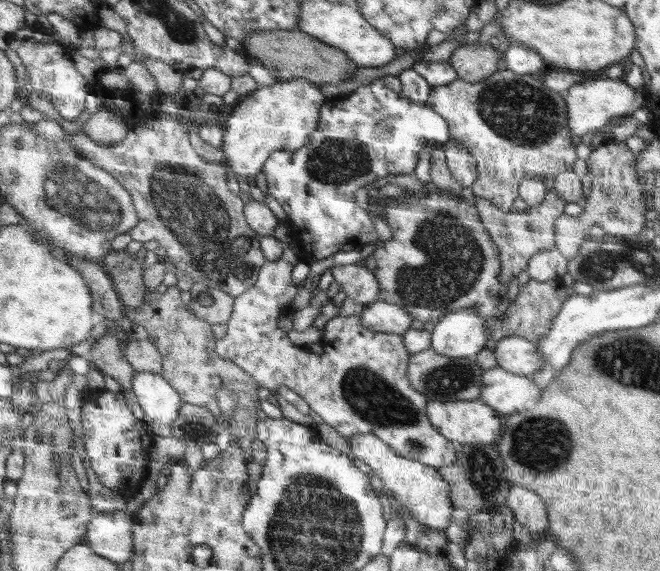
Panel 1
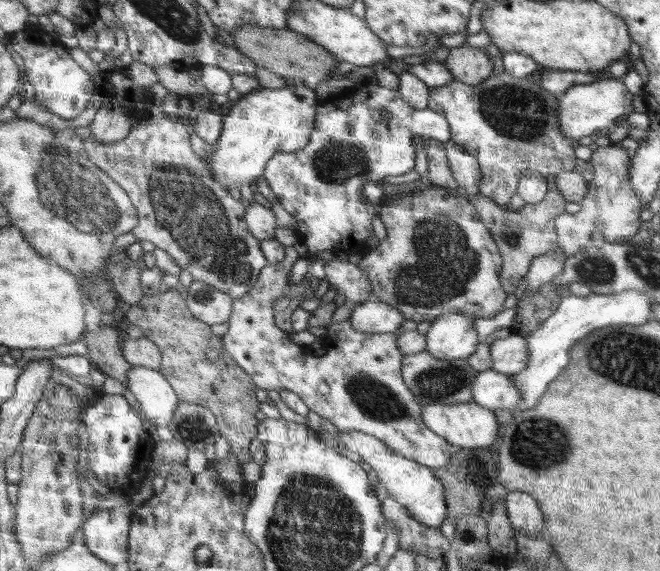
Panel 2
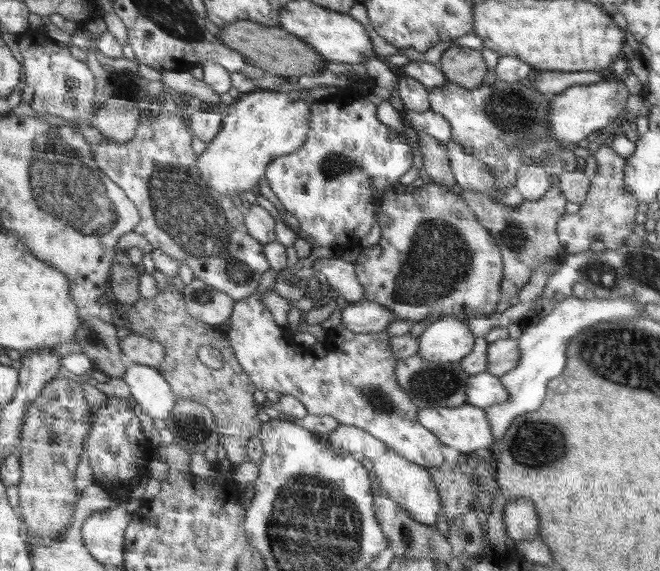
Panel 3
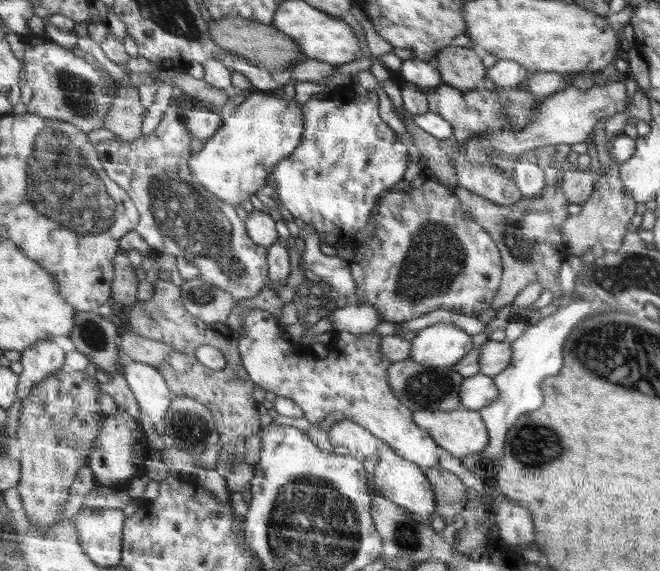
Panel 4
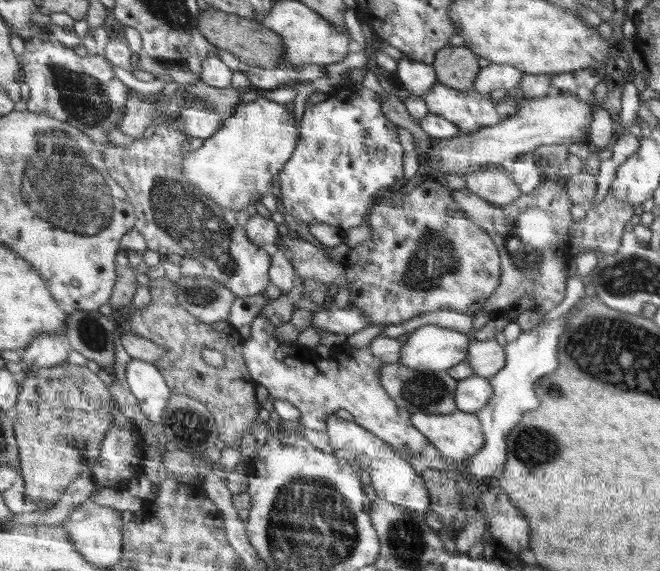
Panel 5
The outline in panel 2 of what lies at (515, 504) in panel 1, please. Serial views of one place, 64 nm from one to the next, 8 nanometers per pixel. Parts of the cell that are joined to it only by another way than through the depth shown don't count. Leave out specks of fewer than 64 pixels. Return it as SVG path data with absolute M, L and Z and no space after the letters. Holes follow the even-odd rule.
M515 490L505 498L510 526L516 532L536 539L544 532L544 516L536 504L536 500L527 492Z

